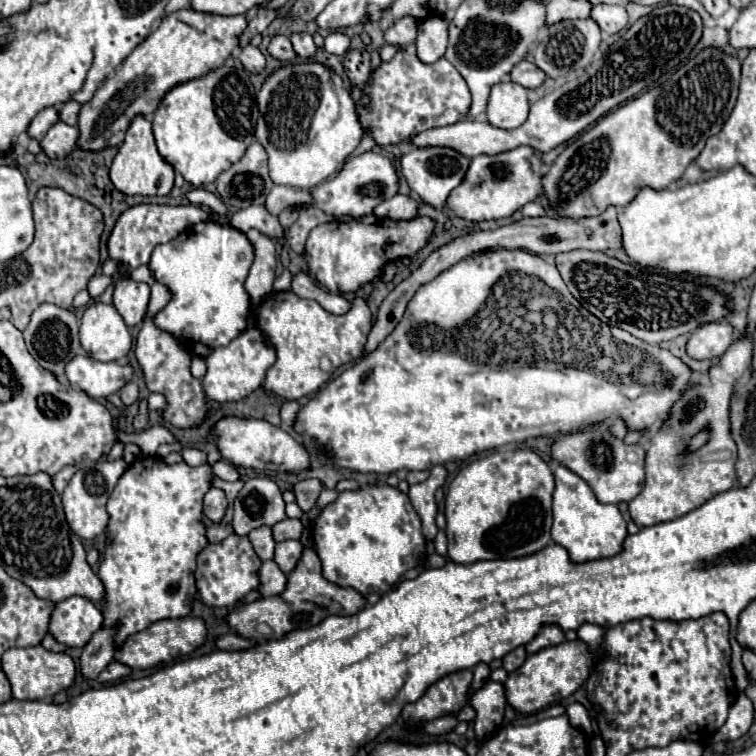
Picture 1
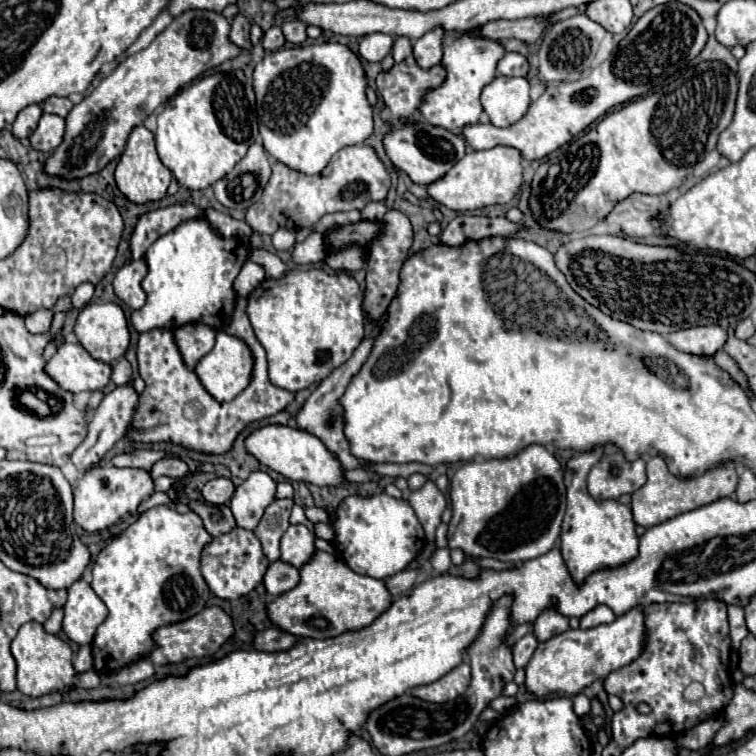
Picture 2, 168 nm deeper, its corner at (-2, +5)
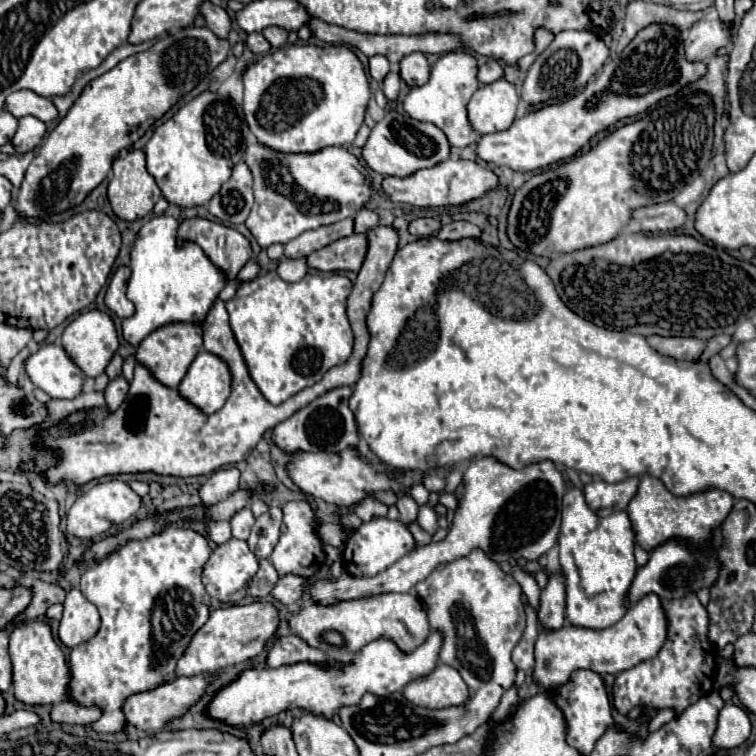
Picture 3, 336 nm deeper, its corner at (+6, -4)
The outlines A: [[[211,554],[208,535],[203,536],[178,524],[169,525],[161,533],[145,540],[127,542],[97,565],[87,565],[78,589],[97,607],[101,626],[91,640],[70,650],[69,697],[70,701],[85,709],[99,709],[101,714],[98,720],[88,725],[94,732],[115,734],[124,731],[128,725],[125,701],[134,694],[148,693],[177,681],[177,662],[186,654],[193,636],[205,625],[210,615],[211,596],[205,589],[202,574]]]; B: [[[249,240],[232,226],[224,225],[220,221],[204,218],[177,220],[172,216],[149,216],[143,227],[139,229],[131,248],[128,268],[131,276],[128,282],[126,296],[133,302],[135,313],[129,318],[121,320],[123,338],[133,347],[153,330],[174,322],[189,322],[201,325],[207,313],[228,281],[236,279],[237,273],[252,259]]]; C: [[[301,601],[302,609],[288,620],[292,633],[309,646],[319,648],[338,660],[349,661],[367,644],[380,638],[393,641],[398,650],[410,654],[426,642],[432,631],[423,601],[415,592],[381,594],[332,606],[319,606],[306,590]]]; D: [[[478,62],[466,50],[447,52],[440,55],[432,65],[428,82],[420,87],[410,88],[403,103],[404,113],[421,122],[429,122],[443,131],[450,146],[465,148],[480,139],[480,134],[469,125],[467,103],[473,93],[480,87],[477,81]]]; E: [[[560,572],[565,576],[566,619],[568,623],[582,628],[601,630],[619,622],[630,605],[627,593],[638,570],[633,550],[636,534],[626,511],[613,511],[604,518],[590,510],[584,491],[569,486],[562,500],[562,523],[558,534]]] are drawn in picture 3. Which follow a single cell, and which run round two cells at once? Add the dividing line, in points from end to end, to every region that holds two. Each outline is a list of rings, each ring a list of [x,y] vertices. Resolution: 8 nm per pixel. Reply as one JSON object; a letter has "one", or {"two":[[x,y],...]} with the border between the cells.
{"A":"one","B":{"two":[[180,220],[175,234],[176,244],[180,247],[187,241],[194,242],[228,280]]},"C":"one","D":"one","E":"one"}

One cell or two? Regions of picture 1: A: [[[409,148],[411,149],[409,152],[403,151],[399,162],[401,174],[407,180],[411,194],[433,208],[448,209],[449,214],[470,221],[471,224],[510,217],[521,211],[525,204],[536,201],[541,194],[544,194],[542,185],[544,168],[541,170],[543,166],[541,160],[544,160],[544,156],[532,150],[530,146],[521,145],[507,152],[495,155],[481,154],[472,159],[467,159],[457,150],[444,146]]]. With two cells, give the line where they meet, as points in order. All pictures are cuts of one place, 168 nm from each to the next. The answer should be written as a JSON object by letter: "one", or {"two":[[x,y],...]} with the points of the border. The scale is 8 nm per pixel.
{"A":{"two":[[470,159],[462,180],[446,198],[444,203],[446,208]]}}

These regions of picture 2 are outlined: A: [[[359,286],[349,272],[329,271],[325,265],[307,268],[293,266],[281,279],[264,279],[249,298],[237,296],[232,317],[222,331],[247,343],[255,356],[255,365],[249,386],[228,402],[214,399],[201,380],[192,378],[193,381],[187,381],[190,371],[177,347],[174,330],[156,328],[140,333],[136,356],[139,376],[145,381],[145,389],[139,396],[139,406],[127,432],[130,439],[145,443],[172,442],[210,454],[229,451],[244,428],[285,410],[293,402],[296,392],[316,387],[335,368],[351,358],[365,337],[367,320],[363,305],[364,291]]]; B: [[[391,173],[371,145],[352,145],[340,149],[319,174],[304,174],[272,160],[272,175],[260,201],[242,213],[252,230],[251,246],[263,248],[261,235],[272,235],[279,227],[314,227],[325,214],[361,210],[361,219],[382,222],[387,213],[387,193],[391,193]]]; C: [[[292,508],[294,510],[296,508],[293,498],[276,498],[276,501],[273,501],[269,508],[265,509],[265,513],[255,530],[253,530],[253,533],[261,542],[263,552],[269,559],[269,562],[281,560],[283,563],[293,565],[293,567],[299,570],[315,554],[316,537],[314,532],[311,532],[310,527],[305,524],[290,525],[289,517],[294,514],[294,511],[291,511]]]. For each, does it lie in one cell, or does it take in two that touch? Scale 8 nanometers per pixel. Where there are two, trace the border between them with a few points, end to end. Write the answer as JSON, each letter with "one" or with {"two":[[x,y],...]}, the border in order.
{"A":{"two":[[248,298],[245,312],[254,337],[265,351],[267,376],[274,384],[293,394]]},"B":{"two":[[386,203],[383,201],[370,201],[362,210]]},"C":{"two":[[290,525],[284,531],[279,541],[280,559]]}}

